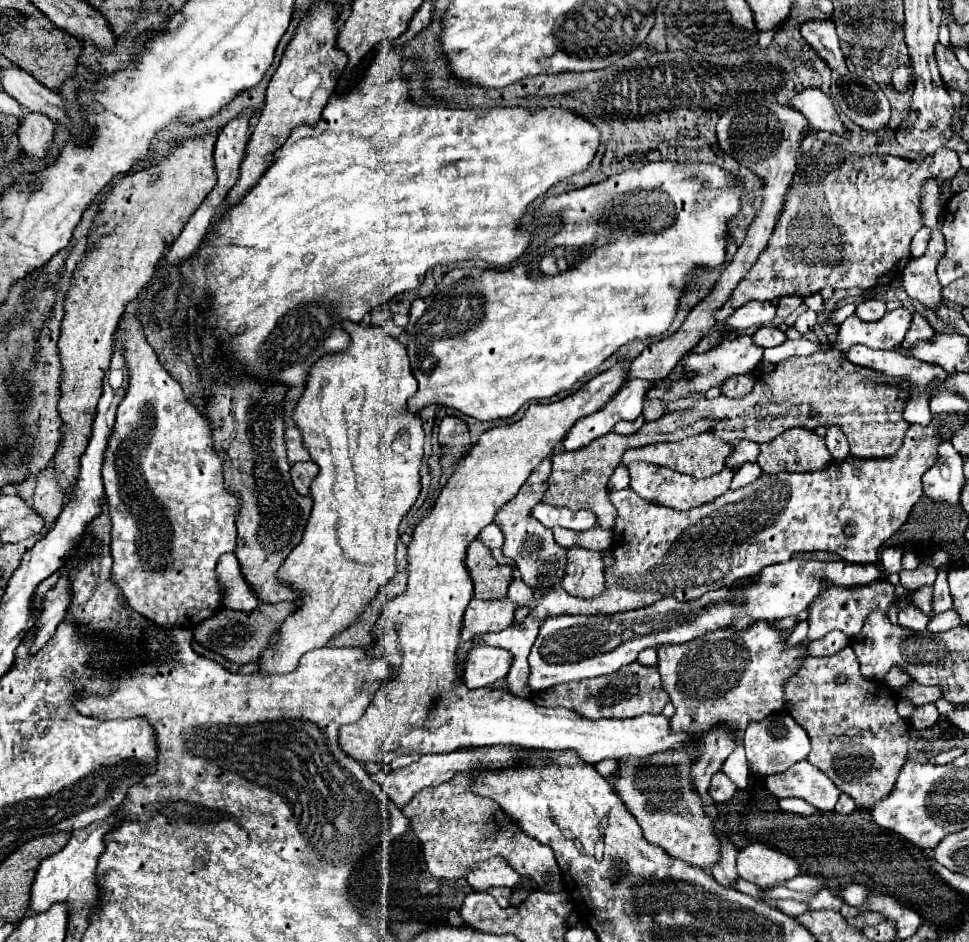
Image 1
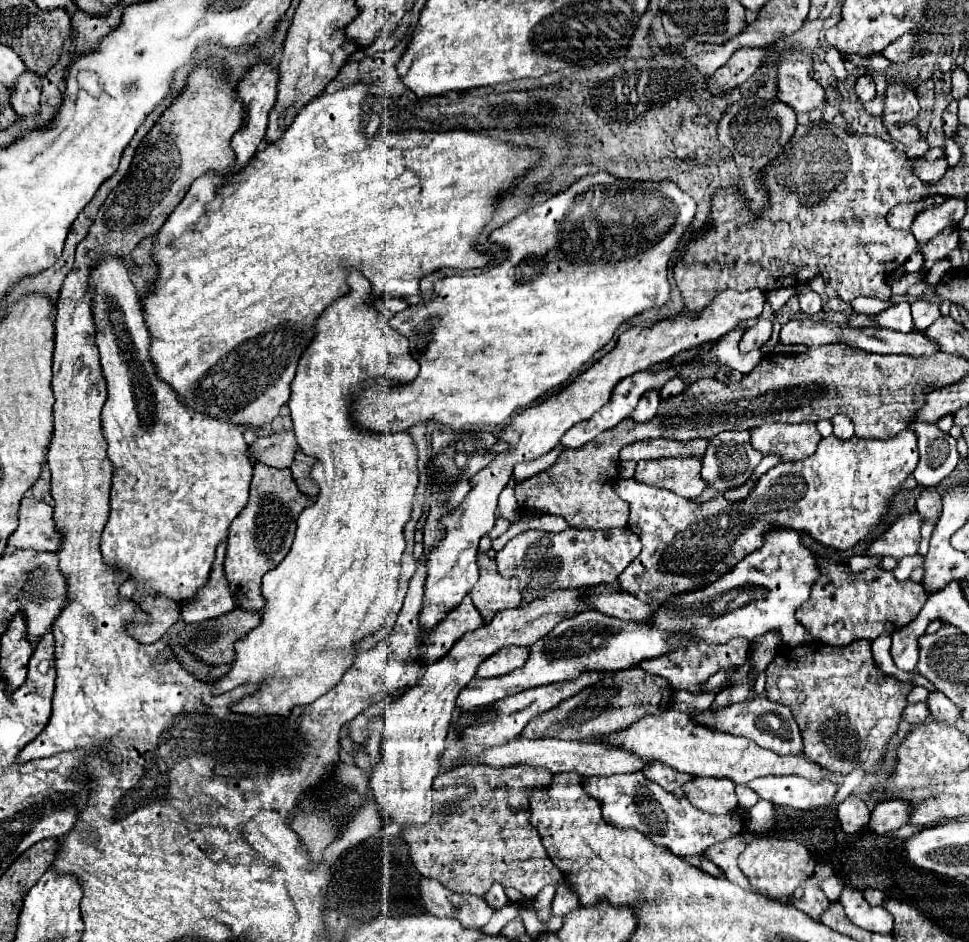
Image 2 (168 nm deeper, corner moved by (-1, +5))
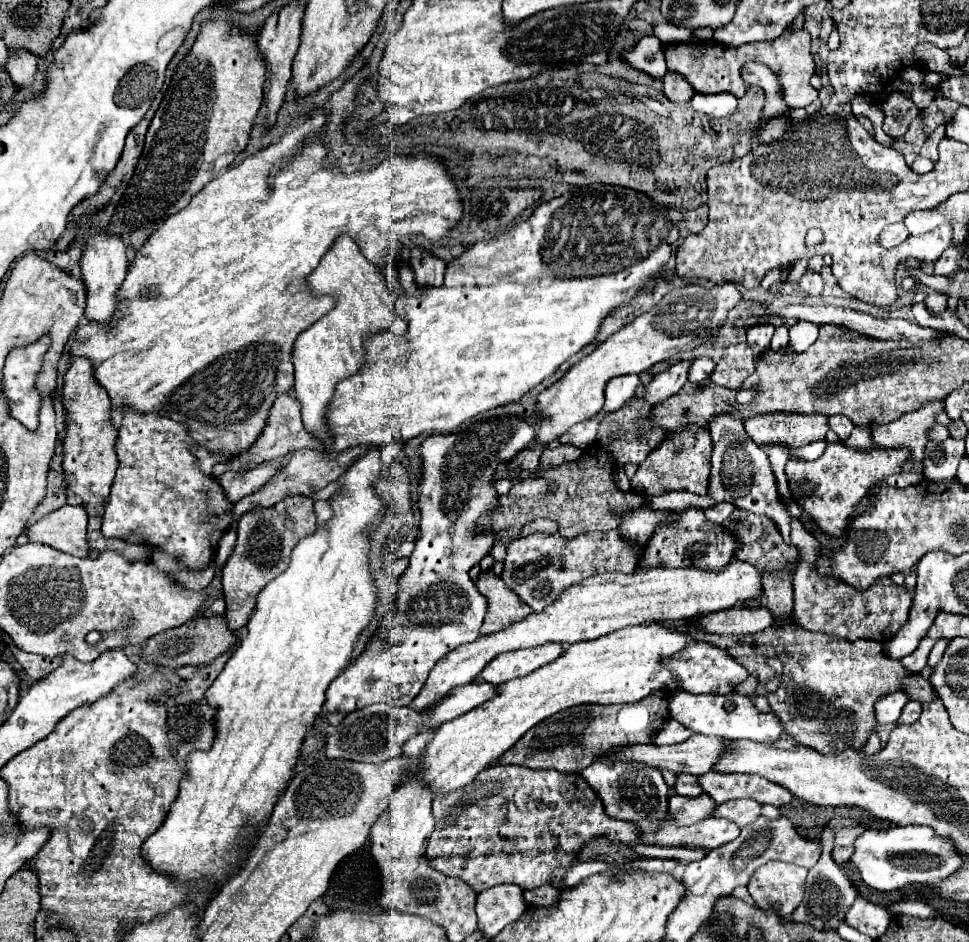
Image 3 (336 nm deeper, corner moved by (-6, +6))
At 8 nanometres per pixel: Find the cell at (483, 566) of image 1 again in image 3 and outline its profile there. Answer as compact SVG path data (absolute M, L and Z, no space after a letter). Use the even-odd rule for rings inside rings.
M492 570L482 572L476 580L478 590L488 598L488 616L480 628L482 636L504 630L506 626L524 620L532 608L528 608Z

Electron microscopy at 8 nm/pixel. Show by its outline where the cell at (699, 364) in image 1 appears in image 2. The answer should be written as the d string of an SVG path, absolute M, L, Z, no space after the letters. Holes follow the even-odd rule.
M759 319L753 327L745 329L741 341L739 341L739 351L749 353L753 349L761 349L771 337L771 321L769 319Z

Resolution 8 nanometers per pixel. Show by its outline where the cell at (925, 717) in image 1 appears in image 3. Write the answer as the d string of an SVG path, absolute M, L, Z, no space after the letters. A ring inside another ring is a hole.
M910 700L910 702L902 708L902 716L898 718L898 724L912 724L912 722L916 722L918 716L920 716L920 708L922 708L920 702Z

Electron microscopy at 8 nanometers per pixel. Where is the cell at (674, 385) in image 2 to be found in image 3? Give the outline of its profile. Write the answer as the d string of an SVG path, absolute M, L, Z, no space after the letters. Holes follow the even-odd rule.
M702 356L702 358L698 358L698 360L692 362L692 368L690 368L688 380L690 380L690 382L704 382L704 380L710 378L712 370L714 370L714 362L712 362L710 358Z

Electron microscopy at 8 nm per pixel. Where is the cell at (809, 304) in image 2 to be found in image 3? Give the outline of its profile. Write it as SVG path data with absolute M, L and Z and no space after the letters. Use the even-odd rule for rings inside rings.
M806 270L798 284L800 284L800 288L802 288L806 294L810 294L810 296L818 296L818 294L822 294L822 286L824 286L820 274L814 272L814 270Z

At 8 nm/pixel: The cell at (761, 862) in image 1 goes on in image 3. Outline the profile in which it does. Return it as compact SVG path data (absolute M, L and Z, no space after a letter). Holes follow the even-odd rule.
M768 862L752 876L748 892L762 910L774 906L782 918L788 918L800 904L806 874L808 870L796 864Z

